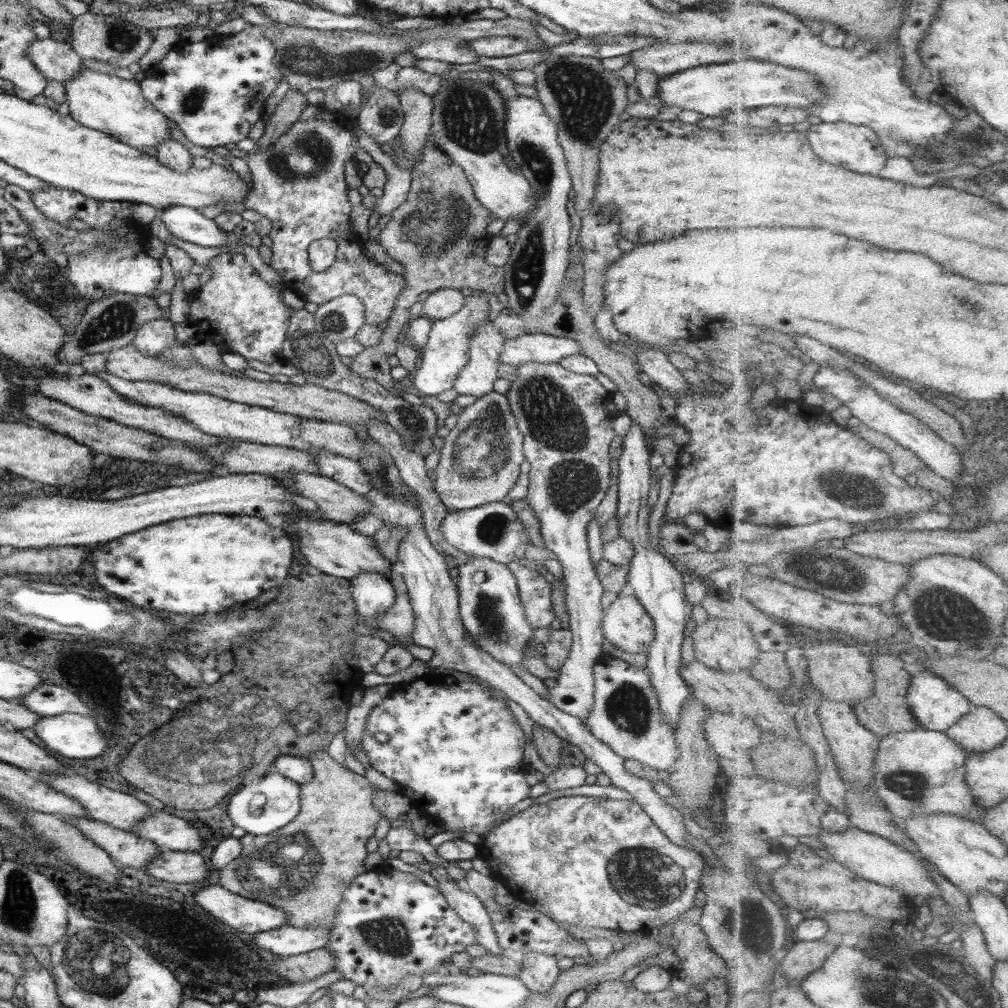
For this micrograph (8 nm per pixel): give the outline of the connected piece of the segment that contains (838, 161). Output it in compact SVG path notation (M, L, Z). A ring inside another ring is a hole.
M823 121L820 124L812 125L808 133L814 150L821 158L848 170L882 176L884 174L884 167L891 160L891 157L887 154L886 146L882 142L882 138L870 126L860 126L860 124L844 121L837 123Z

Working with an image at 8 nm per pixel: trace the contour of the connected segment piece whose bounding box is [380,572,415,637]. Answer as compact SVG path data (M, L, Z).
M392 572L390 579L396 591L395 601L386 613L380 615L380 628L394 637L411 636L415 618L406 583L398 572Z

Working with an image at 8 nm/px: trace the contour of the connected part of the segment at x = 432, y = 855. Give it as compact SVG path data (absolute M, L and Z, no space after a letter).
M411 826L391 827L386 835L386 840L392 850L400 850L400 852L416 852L421 854L426 862L434 865L442 865L446 867L450 862L442 860L434 847L428 841L424 834L418 835Z

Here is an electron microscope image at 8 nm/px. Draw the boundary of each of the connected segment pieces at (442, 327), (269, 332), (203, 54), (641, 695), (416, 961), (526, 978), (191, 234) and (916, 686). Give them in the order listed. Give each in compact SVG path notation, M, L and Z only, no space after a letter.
M476 290L472 292L472 295L468 294L465 296L465 306L457 314L448 319L434 320L431 324L428 343L420 350L422 362L407 380L412 388L416 388L416 394L419 396L436 396L440 392L454 388L460 369L468 363L468 349L470 349L472 333L482 323L488 321L490 305L488 299L482 296L482 292L484 290Z
M242 253L217 255L208 265L212 278L189 300L187 323L196 325L198 332L204 332L207 341L218 346L220 354L235 352L246 360L260 360L264 364L285 362L282 345L293 310L282 301L282 292L262 280Z
M248 25L242 32L232 37L213 35L206 37L205 41L202 42L179 40L176 45L173 46L173 50L170 50L170 52L167 53L167 56L158 64L158 70L160 70L159 76L144 77L139 84L141 85L144 97L152 104L152 106L154 106L154 108L156 108L156 110L162 114L166 114L166 118L174 120L180 127L180 130L184 132L184 136L186 136L190 142L206 148L225 146L229 142L237 143L239 140L244 140L244 138L248 137L252 125L254 125L258 119L262 118L267 99L273 93L274 89L276 89L278 82L284 79L280 68L276 66L276 55L277 51L274 44L271 42L271 38L268 38L263 34L262 28Z
M605 656L593 668L594 707L586 717L588 727L598 740L625 760L637 760L656 770L668 770L680 757L675 729L666 724L660 712L658 694L644 669L613 656Z
M372 869L359 874L350 883L350 886L347 886L346 890L342 892L342 900L338 902L336 924L330 927L330 938L328 938L328 944L326 944L324 947L326 947L326 949L330 949L330 951L334 953L334 957L338 957L338 962L336 962L336 966L334 966L335 970L344 975L344 980L350 980L354 982L358 989L358 993L361 996L372 996L373 1000L376 1001L392 1001L395 1007L397 1004L403 1004L408 1000L412 1000L410 999L410 991L405 989L396 989L381 992L378 986L390 988L391 985L395 985L400 982L400 979L406 975L406 973L423 976L424 974L434 973L437 971L442 972L441 966L443 962L450 962L454 952L466 952L466 947L473 944L478 944L478 938L479 935L476 934L476 928L474 928L470 922L464 922L464 920L462 920L460 916L456 914L456 911L453 908L450 908L446 897L442 895L440 890L424 883L420 877L414 875L413 873L406 873L397 869L392 869L390 872L375 872L375 870Z
M528 951L523 953L521 972L517 978L530 990L546 995L546 992L556 983L560 974L554 955Z
M187 206L162 208L160 218L170 234L177 238L214 248L228 242L228 232L218 227L214 219L204 216L200 210Z
M927 669L913 676L909 703L922 726L945 733L957 725L975 706L970 698L954 687L953 683Z

